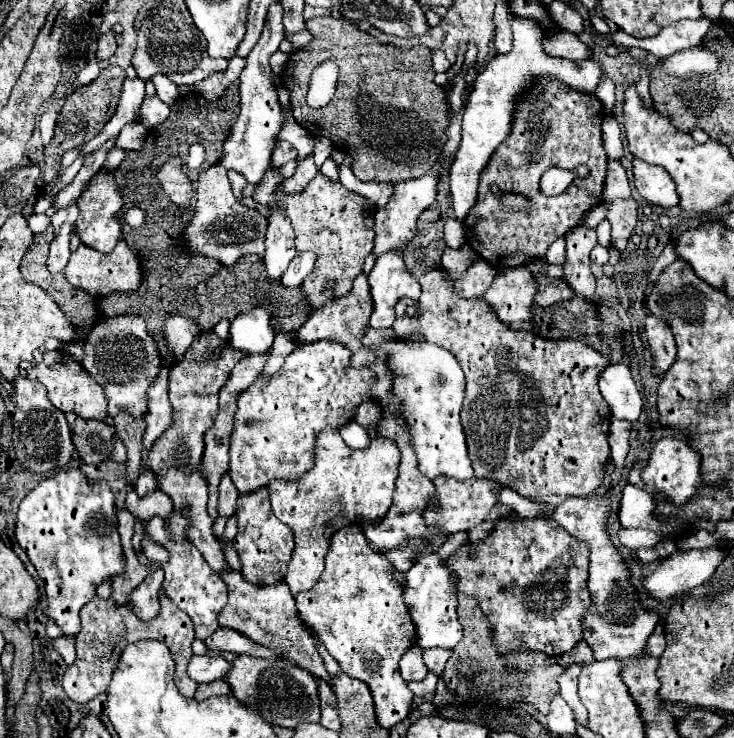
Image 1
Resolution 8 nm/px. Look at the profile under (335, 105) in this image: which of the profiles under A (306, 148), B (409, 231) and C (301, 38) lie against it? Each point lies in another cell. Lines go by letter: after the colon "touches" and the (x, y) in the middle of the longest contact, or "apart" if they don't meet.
A: touches (299, 123)
B: touches (421, 175)
C: touches (307, 43)

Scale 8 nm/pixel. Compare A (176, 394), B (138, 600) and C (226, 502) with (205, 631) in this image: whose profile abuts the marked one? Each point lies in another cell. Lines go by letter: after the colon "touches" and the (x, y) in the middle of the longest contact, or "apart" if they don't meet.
A: touches (198, 549)
B: touches (163, 578)
C: apart

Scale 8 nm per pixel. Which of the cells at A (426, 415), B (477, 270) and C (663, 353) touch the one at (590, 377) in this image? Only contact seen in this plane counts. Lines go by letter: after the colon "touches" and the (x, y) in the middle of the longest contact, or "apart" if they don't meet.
A: touches (463, 399)
B: touches (461, 295)
C: apart

